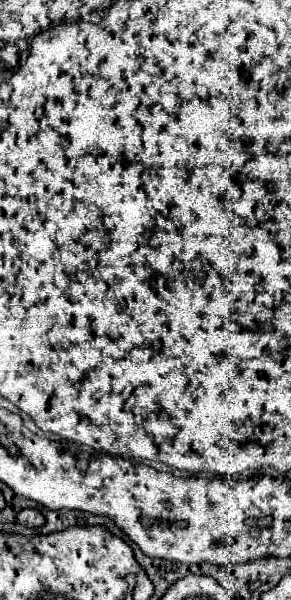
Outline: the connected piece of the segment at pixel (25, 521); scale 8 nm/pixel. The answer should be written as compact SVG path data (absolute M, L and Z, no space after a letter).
M22 510L16 520L18 520L22 526L28 526L28 528L44 526L44 516L42 516L38 510Z

